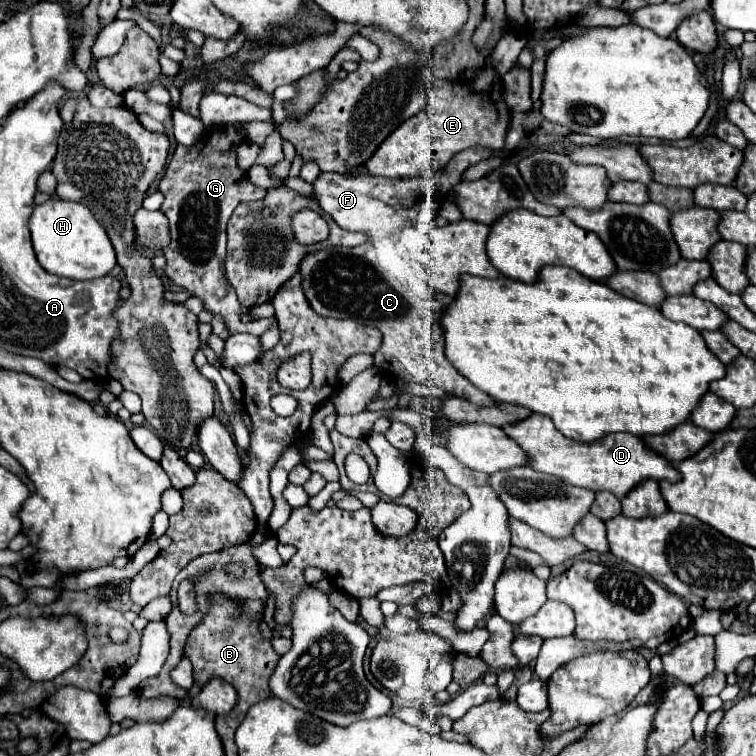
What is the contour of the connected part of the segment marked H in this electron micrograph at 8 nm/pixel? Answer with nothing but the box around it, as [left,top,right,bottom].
[30,197,116,279]

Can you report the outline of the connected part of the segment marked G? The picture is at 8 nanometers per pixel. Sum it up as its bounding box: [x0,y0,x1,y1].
[158,123,264,333]

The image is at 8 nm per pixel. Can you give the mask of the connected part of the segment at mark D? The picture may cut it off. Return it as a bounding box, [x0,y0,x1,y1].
[502,413,678,499]

